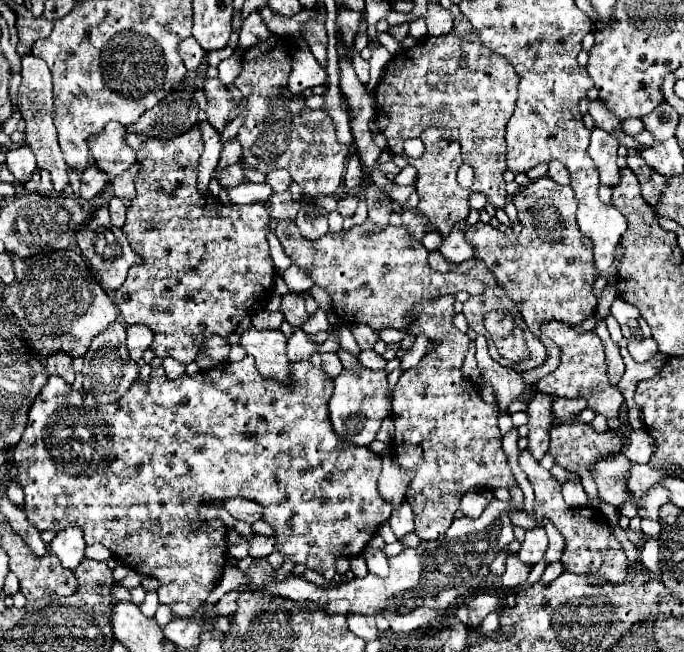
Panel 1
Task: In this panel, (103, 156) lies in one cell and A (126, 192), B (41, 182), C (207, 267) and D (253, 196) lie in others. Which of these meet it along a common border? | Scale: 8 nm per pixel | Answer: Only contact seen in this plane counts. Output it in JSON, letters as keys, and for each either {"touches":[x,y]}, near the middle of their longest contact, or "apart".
{"A":{"touches":[124,170]},"B":"apart","C":{"touches":[129,145]},"D":"apart"}

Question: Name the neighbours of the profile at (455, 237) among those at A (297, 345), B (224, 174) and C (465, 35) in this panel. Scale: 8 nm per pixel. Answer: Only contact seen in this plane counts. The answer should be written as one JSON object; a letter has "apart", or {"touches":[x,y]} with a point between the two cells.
{"A":"apart","B":"apart","C":{"touches":[453,227]}}

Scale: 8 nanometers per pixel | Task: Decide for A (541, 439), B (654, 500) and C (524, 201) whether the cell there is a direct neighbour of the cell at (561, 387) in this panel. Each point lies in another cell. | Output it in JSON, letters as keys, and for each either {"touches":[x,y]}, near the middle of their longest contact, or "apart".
{"A":{"touches":[545,392]},"B":"apart","C":{"touches":[552,320]}}

